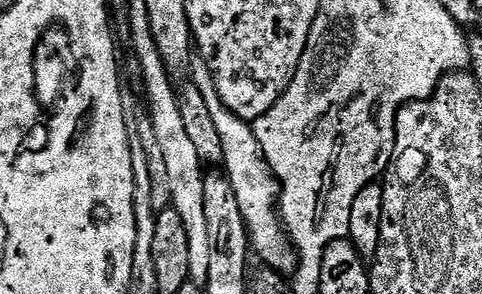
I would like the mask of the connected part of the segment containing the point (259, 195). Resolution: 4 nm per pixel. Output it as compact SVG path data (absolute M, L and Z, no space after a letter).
M198 56L192 59L190 77L191 85L202 92L202 100L206 100L206 108L210 108L210 117L214 120L214 129L222 140L222 169L230 180L230 188L234 188L234 196L238 196L238 208L242 208L251 253L256 253L267 269L279 270L285 276L291 275L298 265L298 255L278 217L280 183L276 181L275 172L264 159L262 144L258 144L255 129L234 116L234 112L230 112L226 104L222 104L218 88L210 76L210 68L206 68L206 64Z

